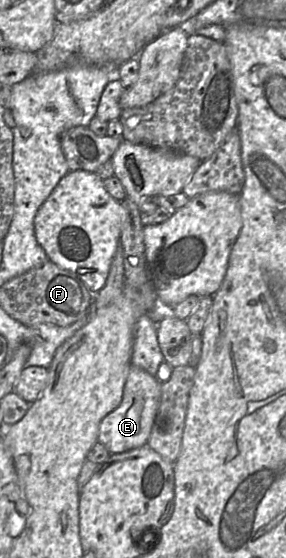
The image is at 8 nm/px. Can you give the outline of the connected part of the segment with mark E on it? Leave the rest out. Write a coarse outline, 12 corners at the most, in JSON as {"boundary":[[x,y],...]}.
{"boundary":[[131,364],[120,405],[99,426],[110,454],[147,445],[158,377]]}

